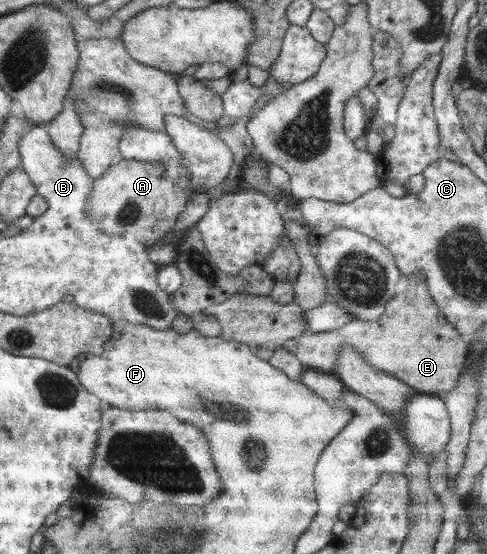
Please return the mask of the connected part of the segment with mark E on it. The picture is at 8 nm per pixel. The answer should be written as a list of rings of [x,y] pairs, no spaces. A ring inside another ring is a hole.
[[[414,272],[414,274],[405,275],[407,276],[407,282],[409,282],[408,286],[403,292],[393,295],[383,314],[377,320],[369,322],[368,320],[353,319],[335,330],[313,334],[303,333],[297,338],[286,340],[282,347],[294,354],[305,368],[317,369],[331,374],[338,363],[340,348],[343,345],[349,345],[356,348],[358,355],[361,355],[369,364],[389,373],[416,391],[426,395],[443,397],[445,392],[455,388],[459,375],[465,369],[468,352],[470,351],[470,341],[464,342],[455,327],[442,315],[433,297],[429,294],[424,274]]]

